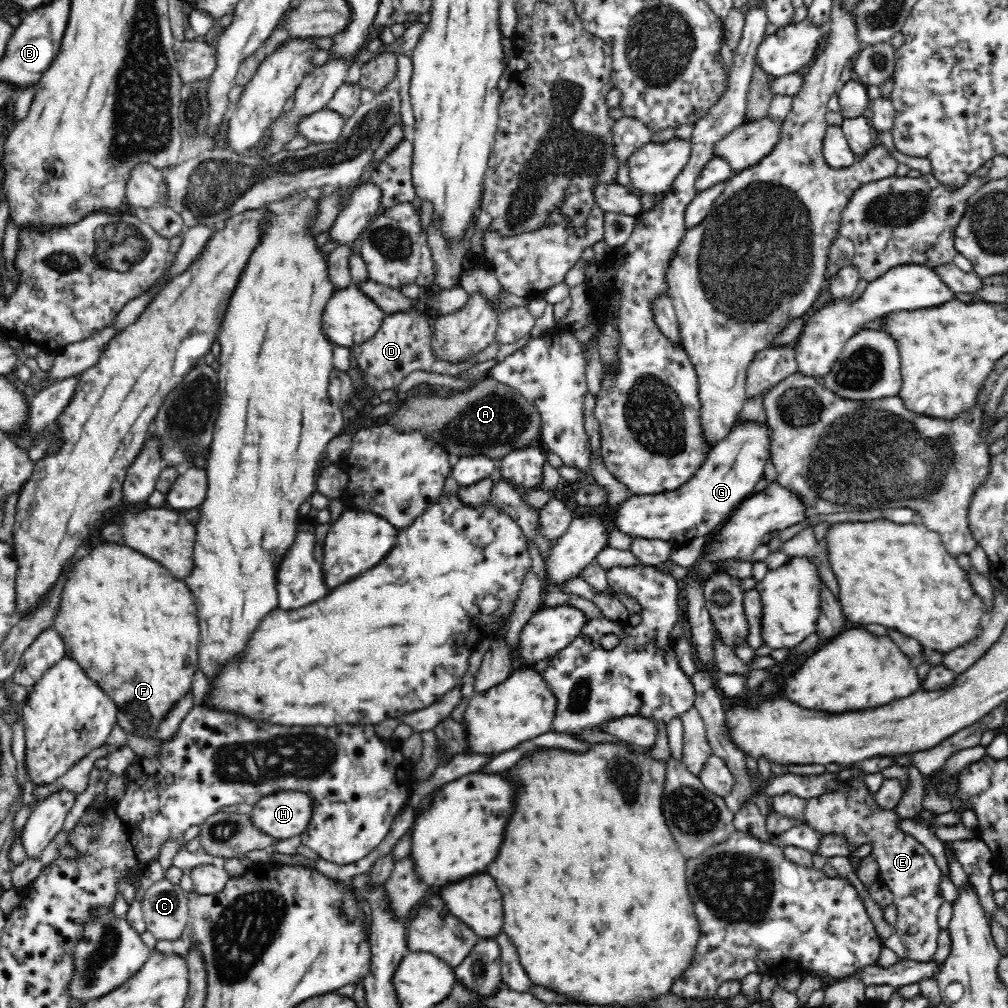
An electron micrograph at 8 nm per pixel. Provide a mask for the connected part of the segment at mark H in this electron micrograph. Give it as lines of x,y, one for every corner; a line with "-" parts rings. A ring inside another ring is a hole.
282,792
263,796
252,805
250,821
253,828
273,840
300,836
312,816
312,799
303,792

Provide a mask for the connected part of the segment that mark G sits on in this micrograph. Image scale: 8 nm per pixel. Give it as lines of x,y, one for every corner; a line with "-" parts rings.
737,421
732,432
721,441
714,444
708,454
708,460
696,472
692,479
682,484
678,490
664,491
660,494
637,495
633,494
628,500
623,500
614,510
606,506
606,514
602,510
605,524
610,530
617,530
634,539
664,540
672,545
684,544
698,537
710,538
717,532
735,510
746,499
754,495
756,483
764,478
764,468
769,460
769,446
767,446
767,428
759,421

